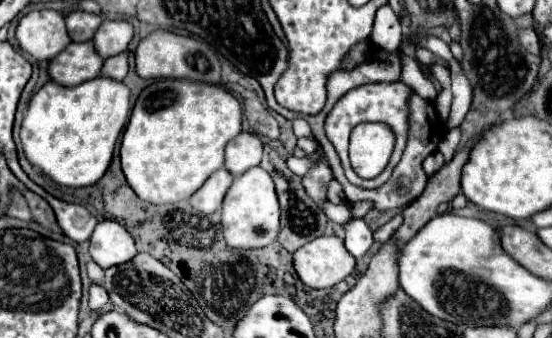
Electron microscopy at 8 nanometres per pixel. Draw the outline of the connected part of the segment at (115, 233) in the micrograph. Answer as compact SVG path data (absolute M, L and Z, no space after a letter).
M100 221L90 237L90 255L102 267L114 267L136 255L134 239L116 221Z

